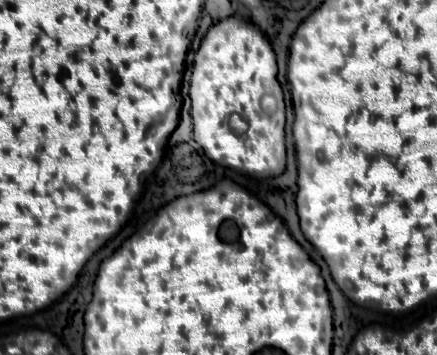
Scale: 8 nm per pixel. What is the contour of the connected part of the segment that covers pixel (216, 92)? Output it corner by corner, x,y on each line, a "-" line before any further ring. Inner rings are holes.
228,16
216,22
206,36
194,56
194,70
190,80
190,100
192,100
192,120
194,120
194,140
202,146
206,156
226,168
234,168
240,172
256,174
254,178
276,176
286,166
286,144
284,144
284,94
276,80
276,56
272,46
264,38
264,34
252,24
238,16
-
232,112
238,112
250,124
250,138
246,134
234,134
228,118

